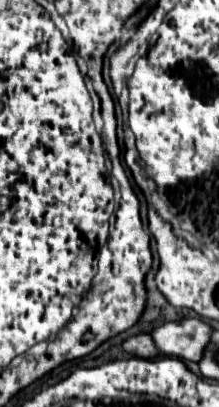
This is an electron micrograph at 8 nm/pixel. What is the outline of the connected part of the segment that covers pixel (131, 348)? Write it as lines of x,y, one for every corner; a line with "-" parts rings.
140,333
140,335
132,335
128,337
126,341
122,341
122,349
130,355
136,355
136,357
142,357
142,359
154,359
158,355
154,343
150,337
146,337
146,333

